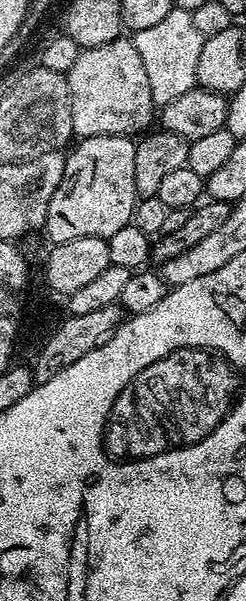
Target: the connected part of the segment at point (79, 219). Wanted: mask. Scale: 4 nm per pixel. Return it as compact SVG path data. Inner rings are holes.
M94 135L88 139L80 138L78 142L66 152L61 185L57 185L57 193L53 193L49 201L45 234L52 244L73 241L76 237L113 237L117 229L125 229L125 225L134 220L135 205L141 198L134 176L134 138Z

